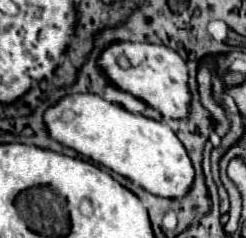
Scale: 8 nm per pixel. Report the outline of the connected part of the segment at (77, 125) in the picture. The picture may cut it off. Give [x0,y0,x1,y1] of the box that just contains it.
[42,94,194,198]

